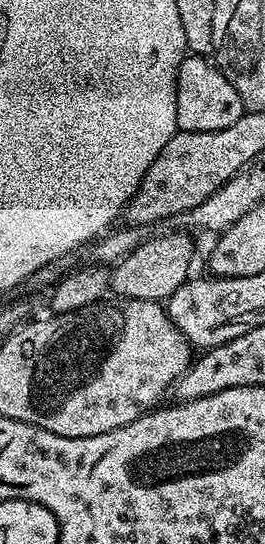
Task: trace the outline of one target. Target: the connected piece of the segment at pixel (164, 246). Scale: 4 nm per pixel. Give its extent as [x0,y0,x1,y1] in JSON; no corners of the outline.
[109,230,193,301]

